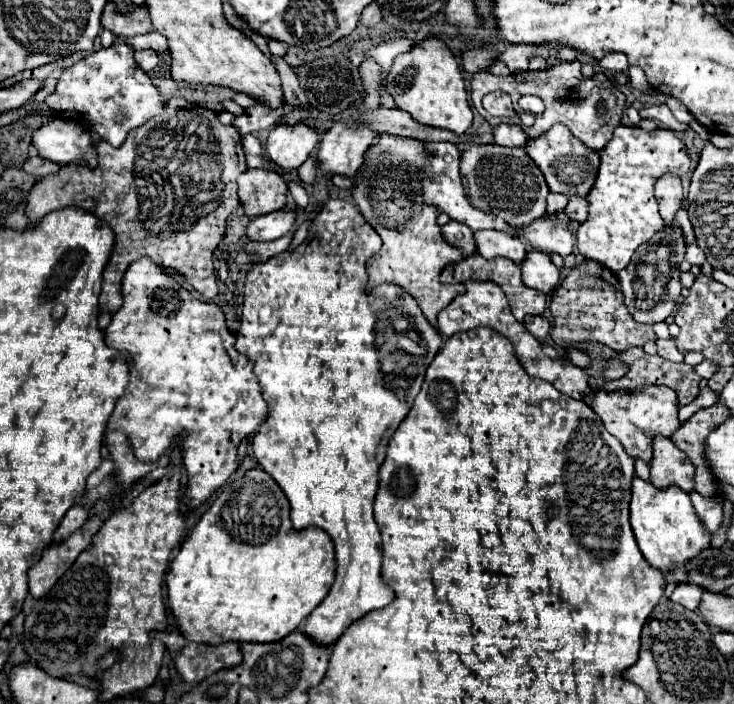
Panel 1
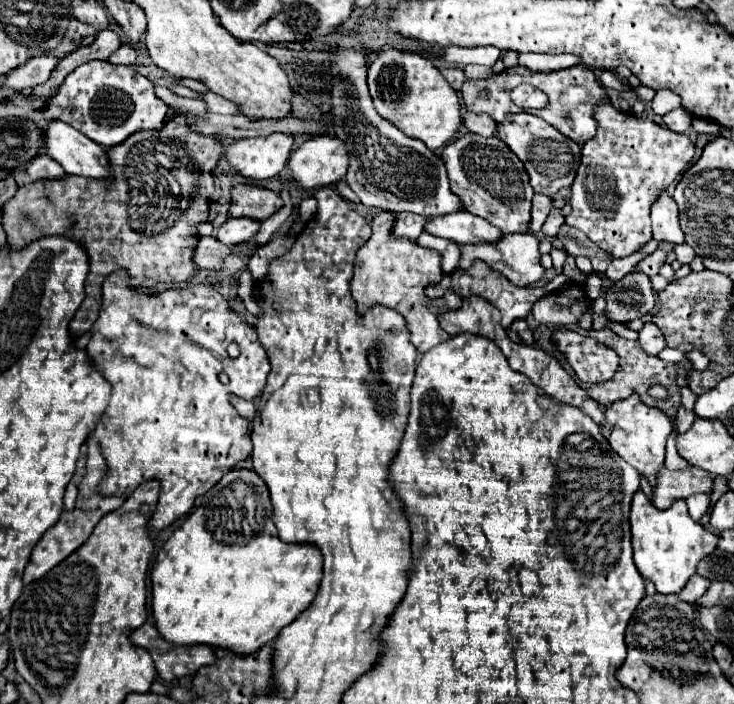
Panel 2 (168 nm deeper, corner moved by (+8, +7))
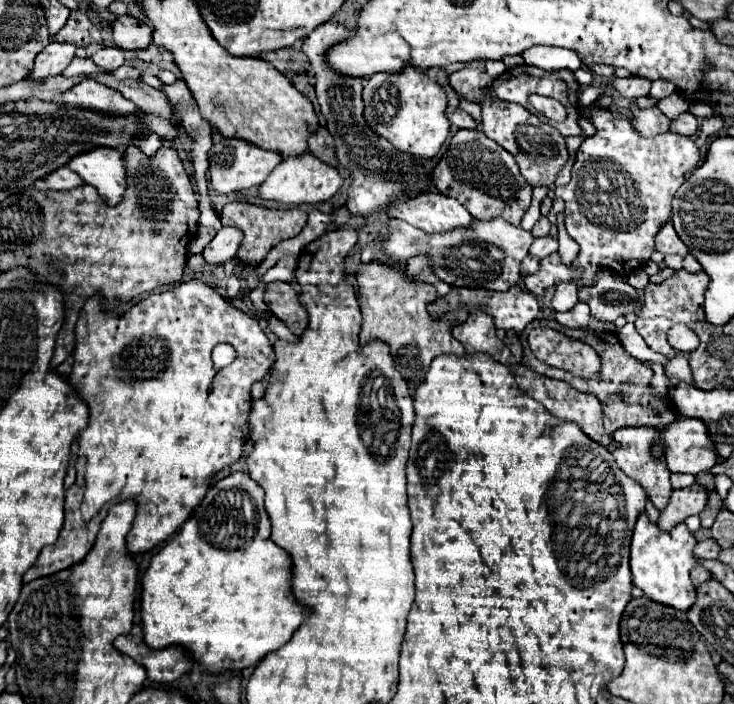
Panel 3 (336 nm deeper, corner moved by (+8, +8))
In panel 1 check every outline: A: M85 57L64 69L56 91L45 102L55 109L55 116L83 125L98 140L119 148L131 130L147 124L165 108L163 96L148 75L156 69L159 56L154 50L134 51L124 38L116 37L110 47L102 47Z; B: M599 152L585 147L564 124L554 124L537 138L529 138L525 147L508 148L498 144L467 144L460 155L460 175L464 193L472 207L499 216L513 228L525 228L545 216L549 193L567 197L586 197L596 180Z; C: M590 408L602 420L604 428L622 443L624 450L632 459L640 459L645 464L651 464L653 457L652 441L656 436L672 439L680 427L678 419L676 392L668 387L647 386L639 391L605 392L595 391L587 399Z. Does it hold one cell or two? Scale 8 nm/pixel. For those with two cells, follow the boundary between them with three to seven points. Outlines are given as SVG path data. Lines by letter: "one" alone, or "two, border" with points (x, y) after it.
A: two, border (135, 51), (133, 54), (134, 62), (147, 74)
B: two, border (525, 147), (527, 155), (545, 179), (549, 192)
C: one

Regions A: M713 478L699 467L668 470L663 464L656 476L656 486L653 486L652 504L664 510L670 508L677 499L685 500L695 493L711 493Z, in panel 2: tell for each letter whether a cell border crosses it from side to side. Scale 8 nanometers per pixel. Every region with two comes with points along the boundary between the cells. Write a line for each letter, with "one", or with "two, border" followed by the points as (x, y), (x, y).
A: one

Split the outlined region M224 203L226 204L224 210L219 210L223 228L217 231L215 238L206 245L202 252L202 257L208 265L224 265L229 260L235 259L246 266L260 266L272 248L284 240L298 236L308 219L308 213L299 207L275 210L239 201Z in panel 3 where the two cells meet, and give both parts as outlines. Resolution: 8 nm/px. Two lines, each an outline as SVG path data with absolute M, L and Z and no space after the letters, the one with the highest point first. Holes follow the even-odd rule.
M239 201L224 202L224 210L219 210L223 227L236 227L243 233L240 247L237 248L235 261L239 260L243 265L257 267L264 263L272 248L280 242L298 236L304 229L308 219L308 213L299 207L291 207L289 210L275 210L264 208Z
M223 227L217 231L216 236L210 241L204 251L202 257L208 265L224 265L229 260L235 259L237 248L240 247L243 233L236 227Z

